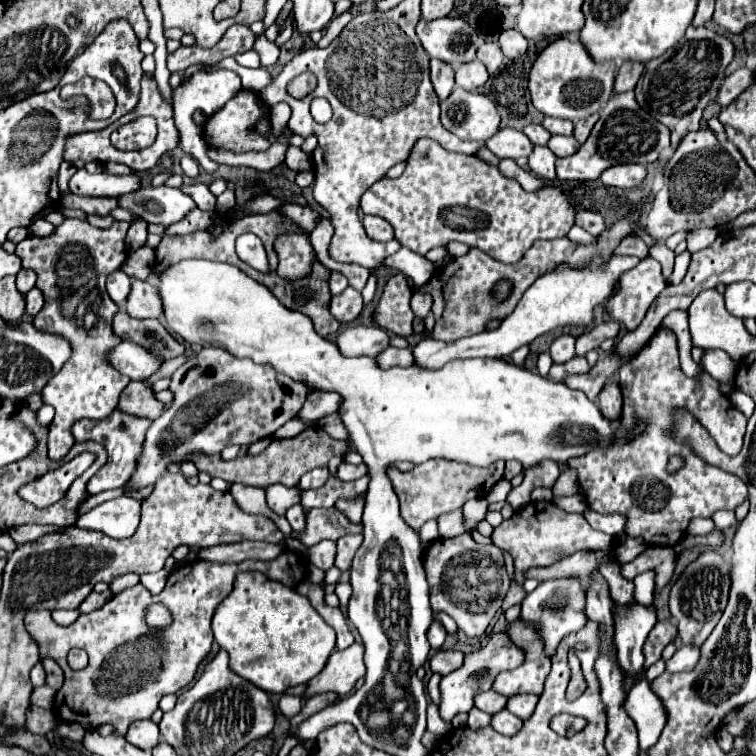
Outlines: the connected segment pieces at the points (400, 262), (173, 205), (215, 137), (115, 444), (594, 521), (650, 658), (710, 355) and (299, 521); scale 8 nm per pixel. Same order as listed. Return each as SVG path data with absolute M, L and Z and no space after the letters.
M400 248L396 254L388 256L384 260L384 268L394 268L394 270L406 274L414 286L426 284L436 272L432 262L428 262L424 256L408 250L408 248Z
M142 186L136 192L118 196L118 206L136 212L146 222L170 226L182 220L196 204L190 196L170 186Z
M242 90L220 112L210 116L204 126L204 140L206 144L216 144L216 148L234 148L234 152L268 150L270 142L250 132L250 126L260 116L260 98L250 90Z
M118 408L102 420L80 420L80 424L76 424L76 428L74 428L76 442L80 442L80 440L100 440L100 444L104 444L108 448L108 464L88 482L90 494L120 488L120 486L126 484L126 480L136 470L136 462L138 462L138 456L142 454L142 444L144 444L146 430L150 428L150 424L152 424L152 420L138 418L134 414L126 414Z
M586 510L584 518L594 530L600 530L612 536L620 536L626 532L626 516L622 514L598 514L598 512Z
M658 620L656 626L650 630L642 654L644 654L644 668L648 670L656 660L660 660L662 650L678 638L678 628L670 620Z
M704 350L700 366L718 382L728 382L734 376L734 360L724 350Z
M298 504L290 506L290 508L286 510L286 520L290 522L292 528L302 528L302 526L304 526L304 510L302 510Z

